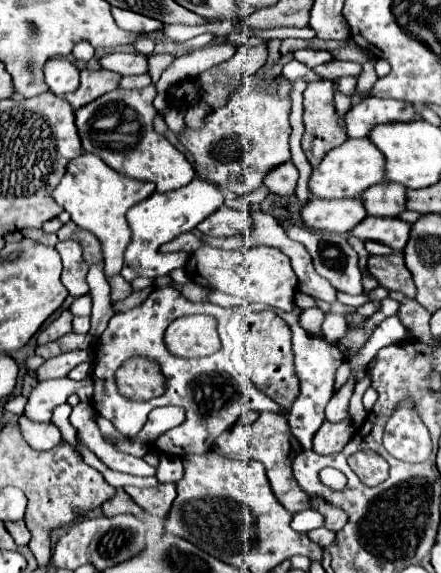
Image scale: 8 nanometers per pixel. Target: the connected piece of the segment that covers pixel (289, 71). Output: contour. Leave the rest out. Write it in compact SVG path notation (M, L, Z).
M295 59L284 65L281 74L290 81L303 78L307 83L310 83L321 79L312 69L309 69Z

